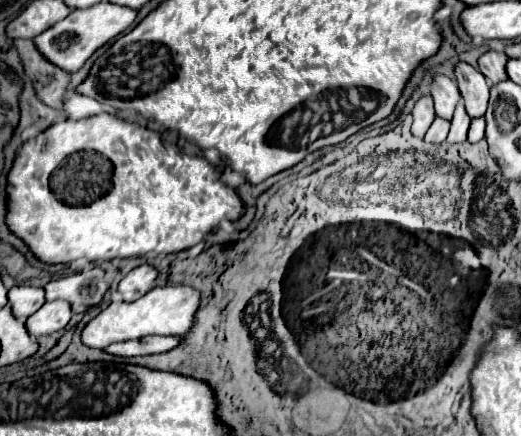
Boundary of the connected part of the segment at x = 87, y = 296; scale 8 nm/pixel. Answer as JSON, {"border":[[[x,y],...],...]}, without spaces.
{"border":[[[103,268],[83,270],[59,280],[53,280],[45,286],[47,302],[67,300],[73,306],[73,312],[85,312],[91,306],[99,306],[109,292],[109,282],[105,280]]]}

